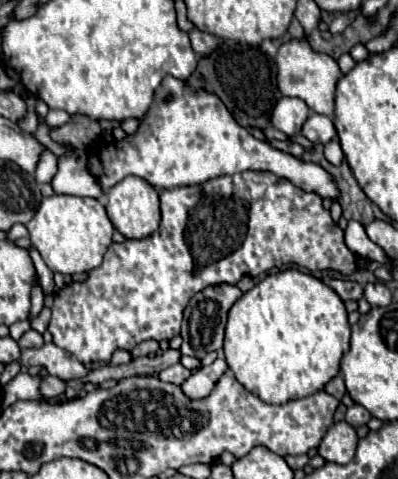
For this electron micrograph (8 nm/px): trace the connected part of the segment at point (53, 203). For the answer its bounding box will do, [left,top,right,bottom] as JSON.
[27,194,115,274]

